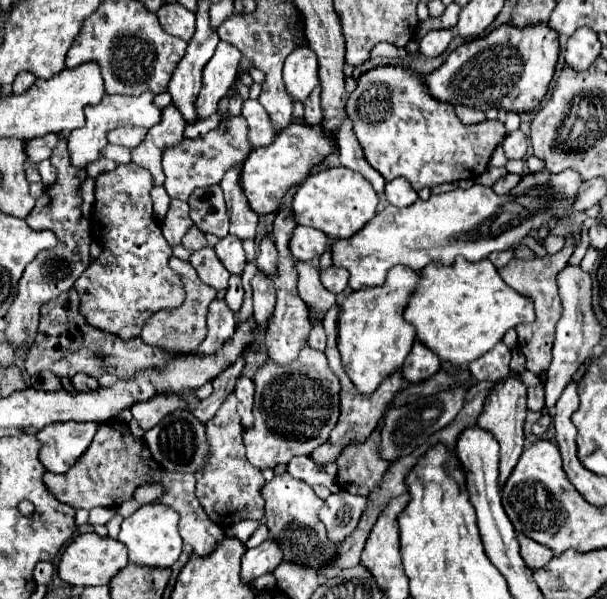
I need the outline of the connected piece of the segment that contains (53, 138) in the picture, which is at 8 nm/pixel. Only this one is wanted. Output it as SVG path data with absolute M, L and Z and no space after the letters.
M45 134L41 138L33 138L29 144L25 144L25 152L27 152L25 170L27 170L27 180L29 182L41 182L41 176L37 174L35 164L51 156L59 138L63 138L63 134Z

